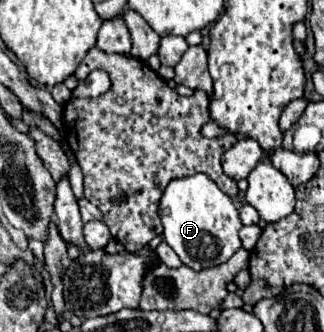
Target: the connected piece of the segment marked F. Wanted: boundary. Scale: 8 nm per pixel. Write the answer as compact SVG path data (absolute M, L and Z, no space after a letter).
M205 174L171 180L159 204L159 216L165 228L165 242L179 254L183 264L193 270L221 266L243 246L239 238L243 224L237 208L233 206L231 198L223 194L219 186Z

